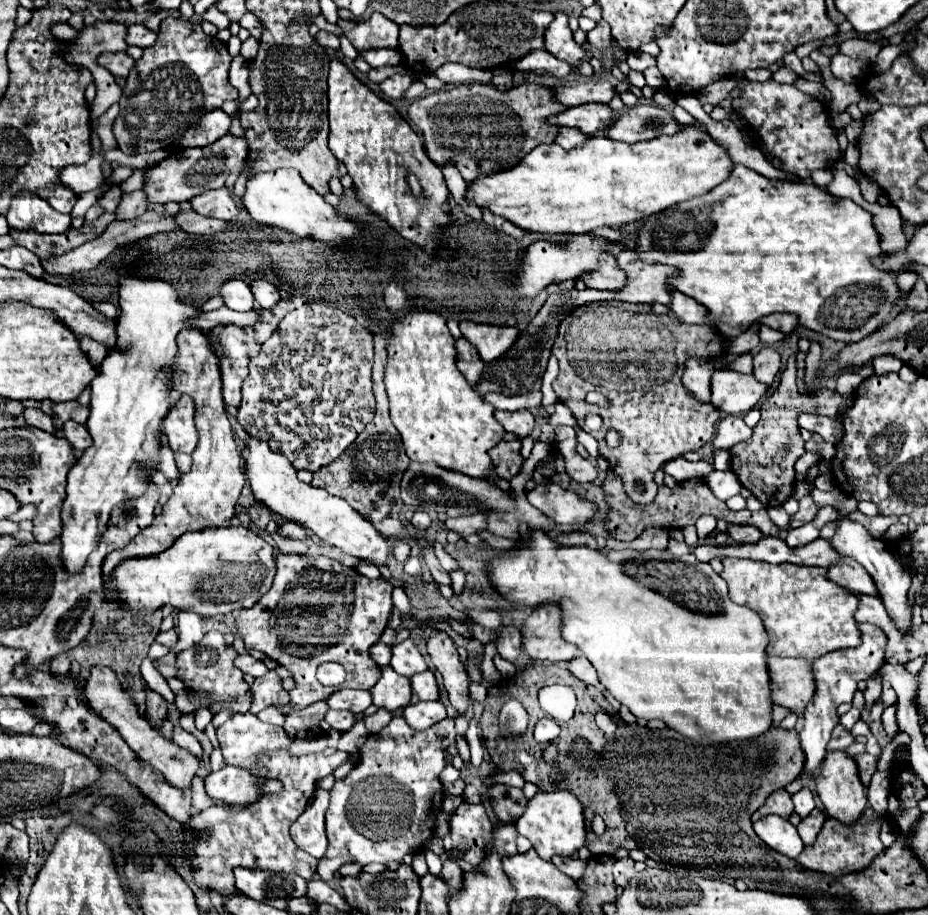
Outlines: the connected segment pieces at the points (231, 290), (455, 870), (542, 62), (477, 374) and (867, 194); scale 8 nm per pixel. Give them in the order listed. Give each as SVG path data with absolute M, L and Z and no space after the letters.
M232 279L224 283L220 295L224 299L224 305L234 311L250 311L254 307L254 295L248 283L244 283L242 279Z
M446 861L442 867L442 879L452 887L452 889L460 889L460 881L464 881L464 871L460 869L460 865L456 861Z
M532 51L530 55L518 59L514 63L516 71L528 71L528 73L536 73L540 77L544 75L552 75L556 79L566 79L568 75L572 75L572 65L552 57L548 51Z
M456 339L456 365L470 385L476 385L482 377L484 363L478 357L478 351L466 339Z
M862 179L862 181L860 181L860 193L862 193L864 201L876 203L876 197L878 197L878 193L880 193L880 187L878 187L874 181L870 181L870 179Z

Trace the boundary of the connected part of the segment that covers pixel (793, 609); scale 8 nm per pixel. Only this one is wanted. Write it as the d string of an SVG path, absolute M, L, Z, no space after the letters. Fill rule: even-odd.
M724 557L722 565L724 571L720 575L728 583L730 599L760 615L770 635L770 643L766 647L768 655L804 657L814 661L830 651L861 644L860 631L854 621L858 597L828 581L826 569L792 563L772 565L766 561L736 557Z

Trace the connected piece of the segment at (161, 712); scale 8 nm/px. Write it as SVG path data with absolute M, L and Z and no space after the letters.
M148 689L146 693L148 693L148 699L146 699L146 711L144 711L144 715L146 715L146 719L148 719L156 729L160 729L162 723L166 721L166 709L168 709L168 705L166 705L166 701L162 699L162 695L158 695L156 691Z

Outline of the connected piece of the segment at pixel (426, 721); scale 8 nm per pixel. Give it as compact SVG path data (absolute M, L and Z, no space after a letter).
M418 701L408 707L404 707L402 717L408 721L408 725L416 731L424 731L438 721L446 719L446 707L440 701Z

